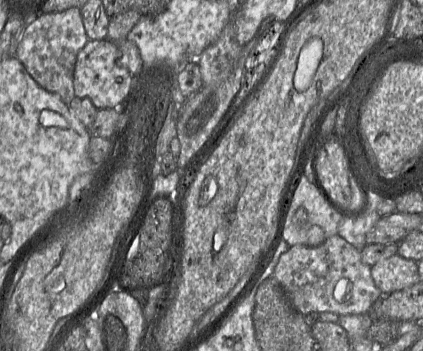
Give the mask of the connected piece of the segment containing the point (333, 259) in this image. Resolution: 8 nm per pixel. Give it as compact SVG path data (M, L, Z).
M334 235L317 247L295 245L283 253L276 265L274 276L280 283L292 306L303 316L311 312L333 312L338 315L367 314L375 301L383 295L371 275L371 266L361 258L360 249L339 235Z

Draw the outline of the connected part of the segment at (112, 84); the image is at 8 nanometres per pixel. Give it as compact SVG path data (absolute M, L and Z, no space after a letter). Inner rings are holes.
M109 39L89 40L77 54L73 74L75 97L90 99L98 110L119 108L131 98L133 78L122 66L116 42Z

